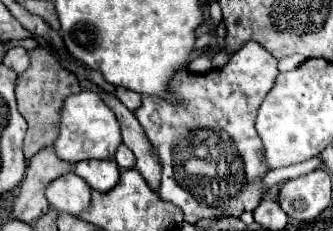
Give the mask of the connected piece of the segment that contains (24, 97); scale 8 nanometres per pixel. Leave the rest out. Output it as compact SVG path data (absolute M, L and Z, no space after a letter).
M38 47L38 49L30 51L30 67L24 73L20 73L18 81L16 81L18 111L28 121L28 133L26 133L26 141L24 141L26 159L30 159L40 149L44 149L46 145L52 145L56 141L56 137L58 137L56 123L60 123L60 109L64 103L64 97L74 95L78 91L82 91L78 79L70 71L60 67L58 59L50 53L50 49Z

